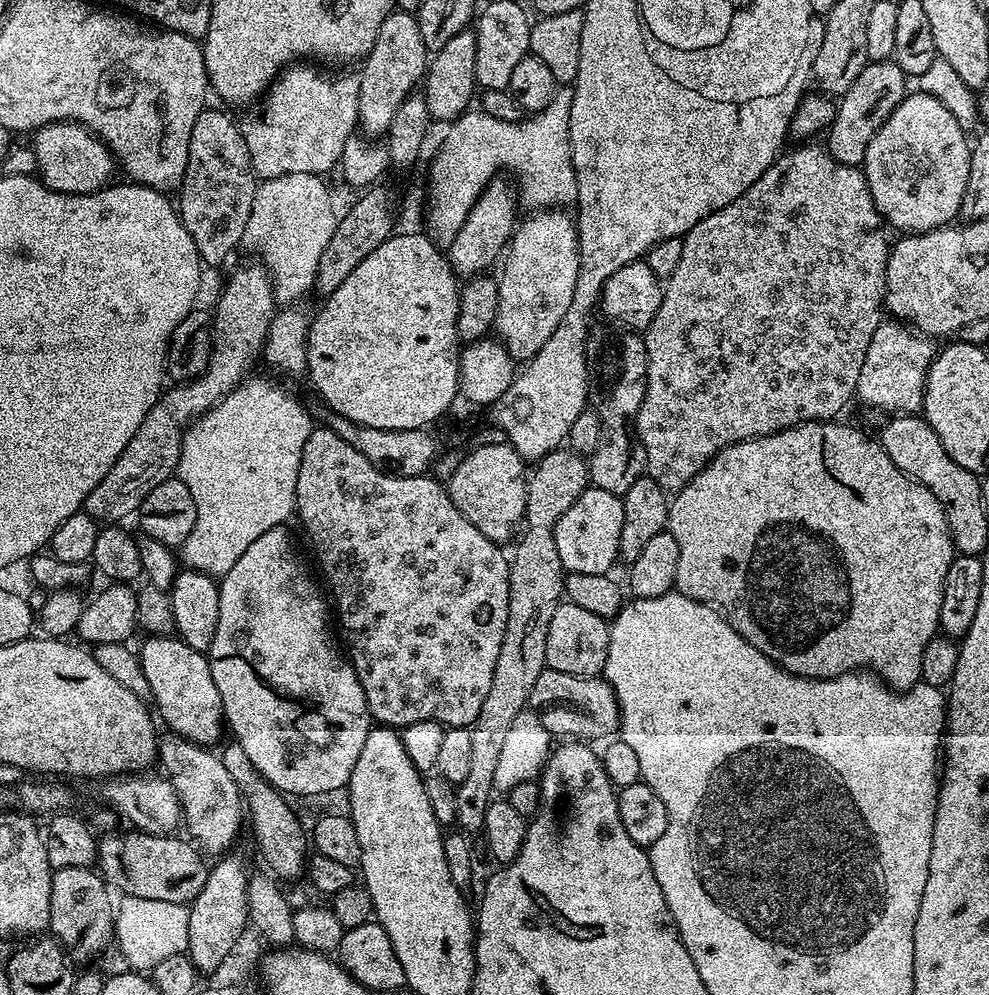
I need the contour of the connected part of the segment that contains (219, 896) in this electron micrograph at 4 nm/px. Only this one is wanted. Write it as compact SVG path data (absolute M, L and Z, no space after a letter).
M224 854L208 869L208 877L201 893L190 903L190 938L187 955L192 960L197 973L213 974L222 964L223 958L230 953L234 944L249 927L247 884L250 869L244 865L240 856Z

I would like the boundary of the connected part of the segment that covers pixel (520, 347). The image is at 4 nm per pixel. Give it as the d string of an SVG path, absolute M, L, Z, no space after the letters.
M539 209L533 211L515 227L507 247L504 266L497 284L499 286L498 314L493 329L513 359L526 362L542 348L543 343L554 334L559 319L566 314L567 307L573 301L577 274L580 273L580 247L577 238L575 219L563 209Z

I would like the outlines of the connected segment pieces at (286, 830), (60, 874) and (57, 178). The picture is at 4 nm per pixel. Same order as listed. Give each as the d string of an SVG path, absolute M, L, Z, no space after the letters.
M235 740L229 741L229 745L221 752L224 767L230 772L230 777L236 784L240 797L242 797L248 824L252 826L252 832L257 846L262 852L265 862L272 866L271 871L279 878L296 878L305 873L307 869L308 851L310 842L308 832L303 828L299 818L292 810L287 797L277 791L275 787L257 770L241 744Z
M70 866L53 871L48 926L51 935L73 961L94 959L113 939L114 900L112 904L111 894L100 872L91 867Z
M60 120L56 124L36 129L34 139L36 139L37 168L35 171L47 188L52 188L55 192L81 196L87 192L97 192L113 179L111 178L112 168L114 169L112 152L95 132L83 124Z

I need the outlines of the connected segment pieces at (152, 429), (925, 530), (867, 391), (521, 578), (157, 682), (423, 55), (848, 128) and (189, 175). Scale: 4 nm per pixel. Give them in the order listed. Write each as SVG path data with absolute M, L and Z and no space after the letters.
M263 266L257 268L240 268L228 280L228 285L220 292L220 301L214 307L214 336L212 346L212 357L206 366L206 370L194 380L187 382L176 382L167 390L161 392L160 400L146 414L142 426L138 426L138 434L130 438L126 450L118 454L118 462L110 466L110 474L90 490L90 494L84 500L83 511L97 518L103 518L108 522L124 522L128 515L139 513L140 503L164 480L173 479L176 467L180 461L180 451L184 441L185 429L188 425L199 420L209 408L213 408L218 401L230 394L237 386L244 383L248 372L252 368L252 363L261 359L264 351L264 341L268 338L268 327L273 316L278 311L278 303L273 292L272 279L268 269Z
M810 420L807 424L795 424L792 428L775 432L769 436L757 436L755 440L739 440L737 444L731 444L722 449L721 452L717 452L698 474L694 474L694 478L690 478L690 482L686 482L686 486L682 486L679 492L671 497L666 531L674 534L674 542L678 542L678 574L676 575L675 591L681 592L686 598L694 598L702 601L703 604L715 606L722 613L724 619L730 622L730 626L734 626L734 630L738 634L742 634L742 638L746 638L746 642L750 642L750 646L762 650L764 656L775 660L778 667L785 668L786 671L792 672L795 676L808 676L812 680L825 680L826 678L841 676L847 672L868 669L883 680L889 688L897 692L905 692L906 689L913 688L915 684L921 683L922 650L926 650L926 642L930 642L932 637L937 635L940 626L942 590L946 586L946 574L950 570L950 562L954 555L950 530L946 522L946 514L942 510L938 498L934 498L934 494L930 494L930 490L926 490L926 486L922 486L906 474L902 474L902 470L898 470L898 466L894 466L894 462L890 462L890 458L879 439L872 437L871 440L866 433L859 432L858 429L851 428L848 424L840 423Z
M882 322L874 330L866 358L862 362L862 374L858 374L855 399L868 408L877 408L884 414L916 414L924 406L924 383L928 367L938 348L931 339L917 334L900 322Z
M567 446L555 448L550 454L546 454L541 460L535 461L536 468L527 473L527 488L525 490L525 512L522 521L522 531L519 533L518 539L520 541L516 544L516 553L511 553L508 562L508 617L506 618L506 634L502 634L502 650L498 650L498 662L494 665L494 678L490 678L490 691L487 692L486 698L482 702L482 710L478 710L478 718L470 725L472 733L470 739L472 740L472 760L470 761L470 770L466 773L466 778L462 778L462 782L456 785L456 797L458 798L458 810L456 811L456 824L459 825L465 833L473 834L479 833L484 827L484 819L486 818L486 810L489 804L494 799L494 789L496 783L494 782L494 770L498 770L498 758L502 755L502 745L506 739L506 733L510 731L510 726L514 723L514 718L518 718L518 714L528 708L528 699L530 698L530 690L534 690L534 682L538 682L538 674L542 674L546 667L546 633L550 631L550 618L554 618L554 610L562 602L564 596L564 578L565 571L562 566L562 558L558 558L558 546L554 546L554 530L558 518L562 514L566 514L566 510L570 510L570 506L574 506L574 502L578 499L588 487L590 481L588 479L589 461L581 456L578 452L573 452Z
M149 635L147 639L138 648L138 655L158 716L160 711L159 719L164 719L171 731L187 740L203 746L214 745L212 743L219 738L220 731L225 731L226 721L222 698L218 698L218 686L214 686L207 655L186 646L186 642L175 635Z
M393 10L382 22L382 30L378 30L378 38L374 38L374 46L362 61L364 69L358 72L358 102L354 113L360 119L359 131L365 137L383 137L387 133L394 114L398 114L398 106L406 97L413 95L412 88L421 83L428 70L430 53L426 42L422 42L422 30L418 30L415 15L410 12Z
M874 60L864 67L862 74L854 78L854 86L839 97L836 104L836 116L826 129L826 147L828 154L839 164L863 165L866 146L870 138L890 118L893 110L900 105L906 95L904 89L906 77L900 67L892 60Z
M208 106L202 114L198 114L198 122L194 122L194 131L190 134L190 154L186 162L186 174L178 189L180 221L186 226L190 238L194 238L194 246L205 265L220 264L235 248L237 250L241 247L243 230L250 219L251 203L254 202L258 185L241 125L237 121L235 124L223 112L225 109L220 108Z

